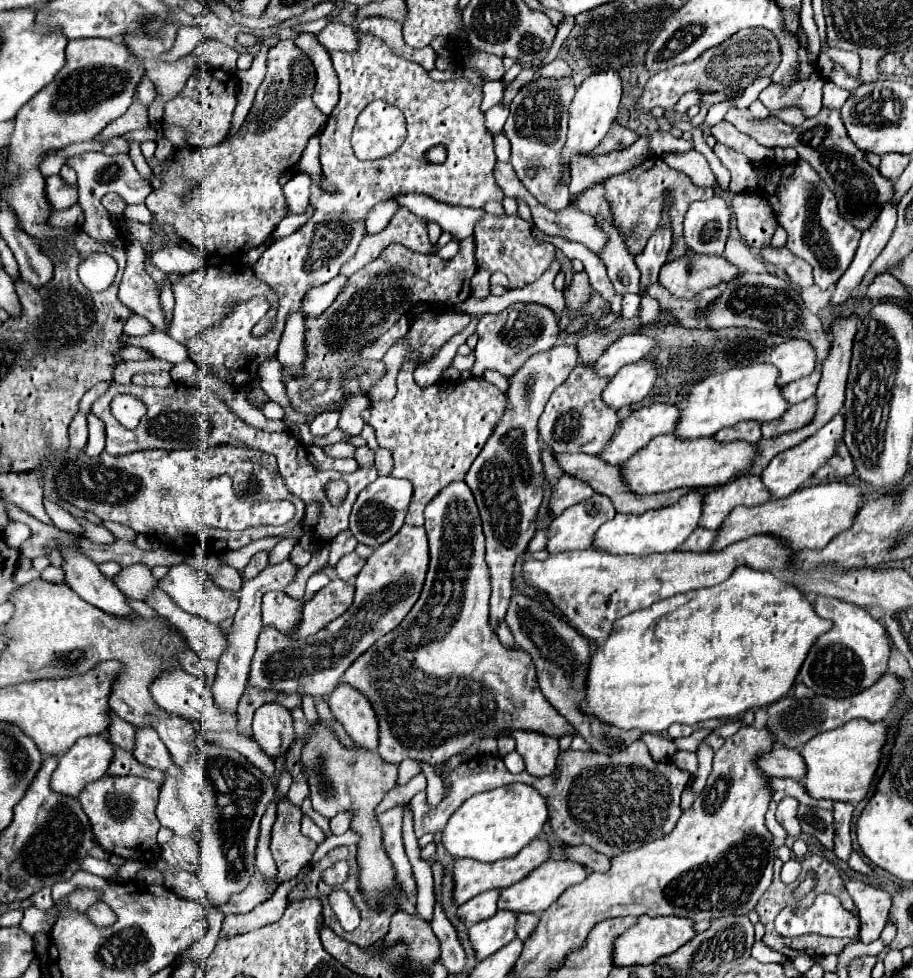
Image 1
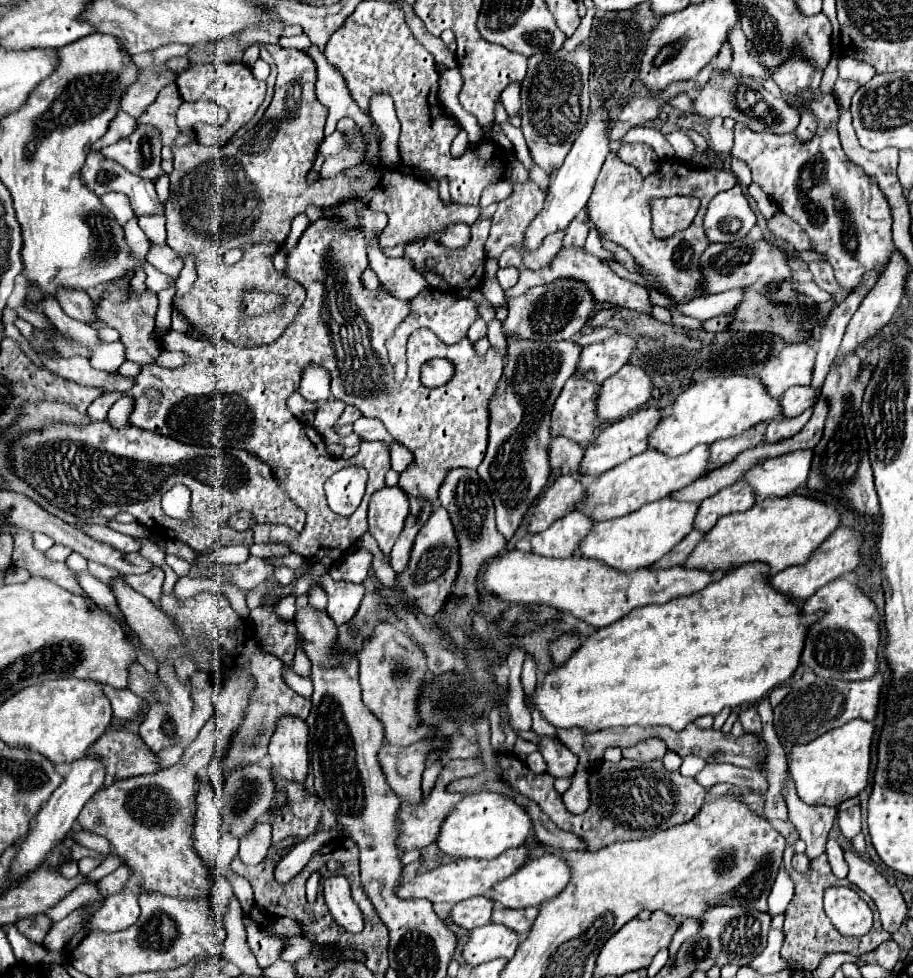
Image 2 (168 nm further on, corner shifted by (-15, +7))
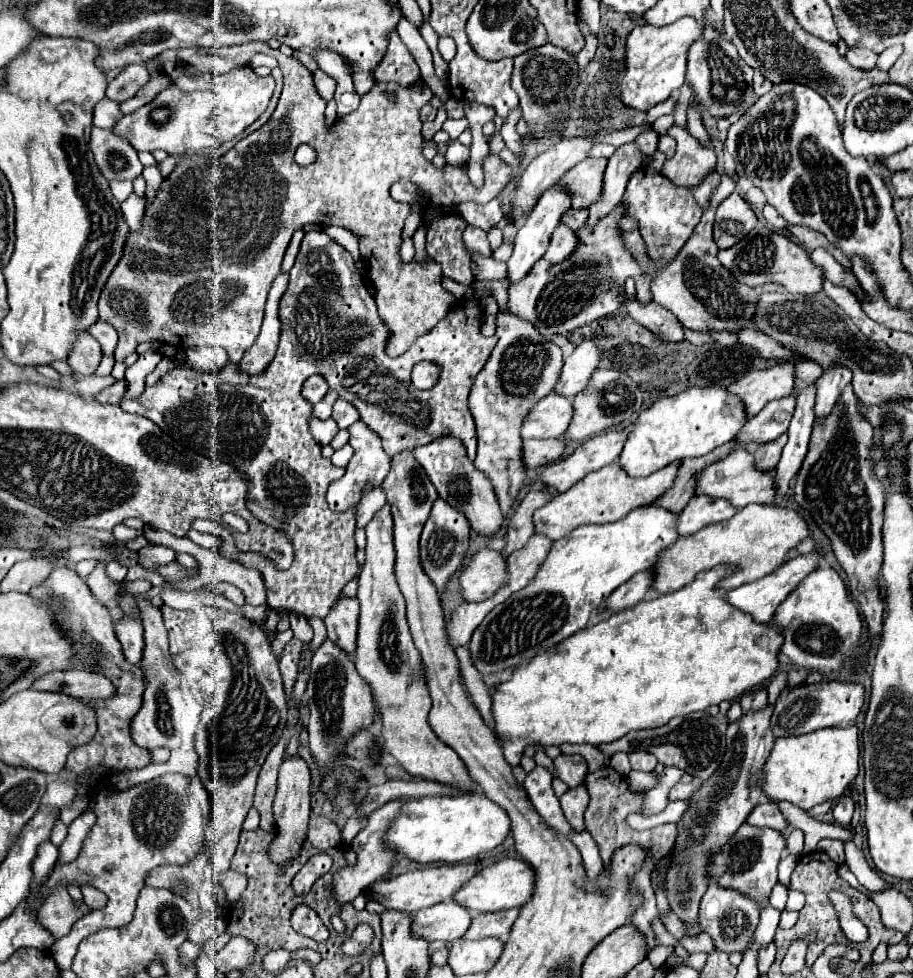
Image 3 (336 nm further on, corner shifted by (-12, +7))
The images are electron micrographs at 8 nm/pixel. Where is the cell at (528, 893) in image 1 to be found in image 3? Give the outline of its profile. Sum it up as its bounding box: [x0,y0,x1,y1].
[454,858,534,912]

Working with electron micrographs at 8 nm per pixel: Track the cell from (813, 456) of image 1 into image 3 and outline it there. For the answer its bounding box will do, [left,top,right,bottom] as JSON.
[694,448,776,510]

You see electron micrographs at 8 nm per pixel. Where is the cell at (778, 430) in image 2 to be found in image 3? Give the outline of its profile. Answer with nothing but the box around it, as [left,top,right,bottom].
[754,434,786,470]

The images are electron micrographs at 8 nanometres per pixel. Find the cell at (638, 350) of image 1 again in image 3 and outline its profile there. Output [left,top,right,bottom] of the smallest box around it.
[554,340,602,398]

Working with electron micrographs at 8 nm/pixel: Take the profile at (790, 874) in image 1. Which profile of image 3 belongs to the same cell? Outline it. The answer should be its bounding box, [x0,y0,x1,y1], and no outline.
[778,854,796,888]

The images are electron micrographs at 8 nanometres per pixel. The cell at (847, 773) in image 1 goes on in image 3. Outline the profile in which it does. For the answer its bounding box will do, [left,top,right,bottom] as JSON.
[760,728,858,810]

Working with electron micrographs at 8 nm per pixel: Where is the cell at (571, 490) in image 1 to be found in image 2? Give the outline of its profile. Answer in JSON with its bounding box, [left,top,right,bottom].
[529,474,585,534]

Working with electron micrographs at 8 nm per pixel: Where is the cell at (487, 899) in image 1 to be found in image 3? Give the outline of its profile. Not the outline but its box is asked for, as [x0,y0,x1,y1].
[410,900,472,942]

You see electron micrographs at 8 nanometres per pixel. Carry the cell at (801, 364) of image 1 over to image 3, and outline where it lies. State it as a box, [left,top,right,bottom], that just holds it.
[728,362,794,418]

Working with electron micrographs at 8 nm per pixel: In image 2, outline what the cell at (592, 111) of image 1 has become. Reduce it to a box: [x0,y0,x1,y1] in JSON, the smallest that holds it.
[525,106,611,250]

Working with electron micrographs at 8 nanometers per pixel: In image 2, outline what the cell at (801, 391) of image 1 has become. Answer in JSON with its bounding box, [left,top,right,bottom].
[781,386,817,416]

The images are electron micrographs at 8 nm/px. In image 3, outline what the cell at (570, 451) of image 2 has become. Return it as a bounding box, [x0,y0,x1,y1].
[522,440,564,470]

